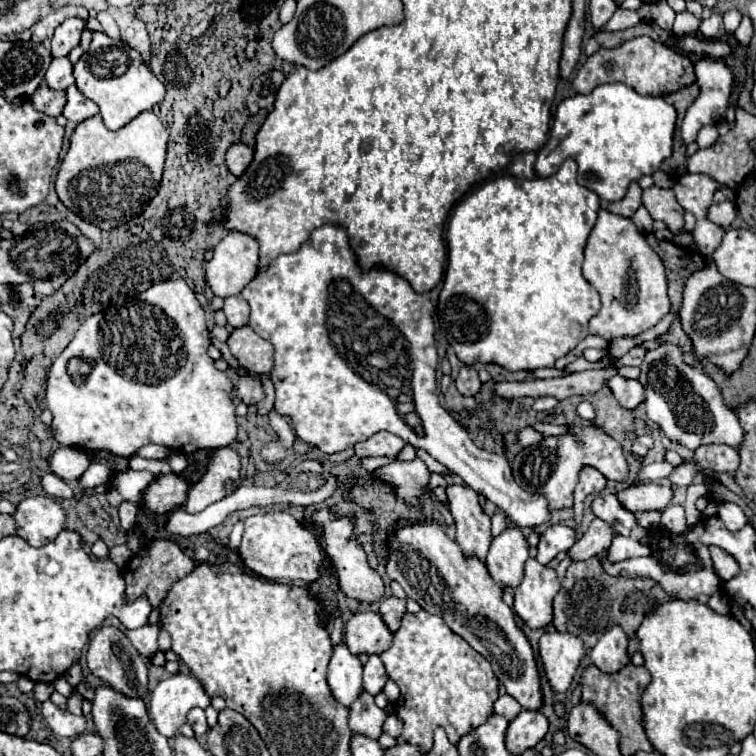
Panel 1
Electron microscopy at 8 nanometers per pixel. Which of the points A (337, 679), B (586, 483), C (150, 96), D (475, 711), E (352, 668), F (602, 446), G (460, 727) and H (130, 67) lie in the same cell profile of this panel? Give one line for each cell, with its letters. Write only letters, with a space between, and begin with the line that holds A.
A E
B
C H
D G
F

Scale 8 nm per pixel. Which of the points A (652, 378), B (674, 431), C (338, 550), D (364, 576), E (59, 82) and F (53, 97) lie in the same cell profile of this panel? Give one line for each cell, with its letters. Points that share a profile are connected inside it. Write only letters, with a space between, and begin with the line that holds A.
A B
C D
E
F

